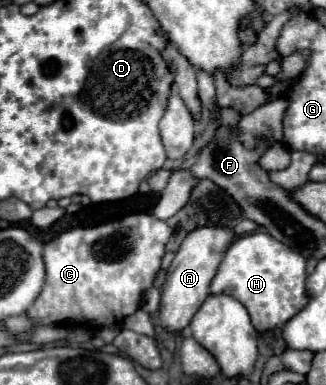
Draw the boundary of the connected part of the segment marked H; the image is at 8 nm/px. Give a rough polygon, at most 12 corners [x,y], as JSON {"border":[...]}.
{"border":[[266,232],[236,238],[210,294],[258,332],[306,304],[306,260]]}

